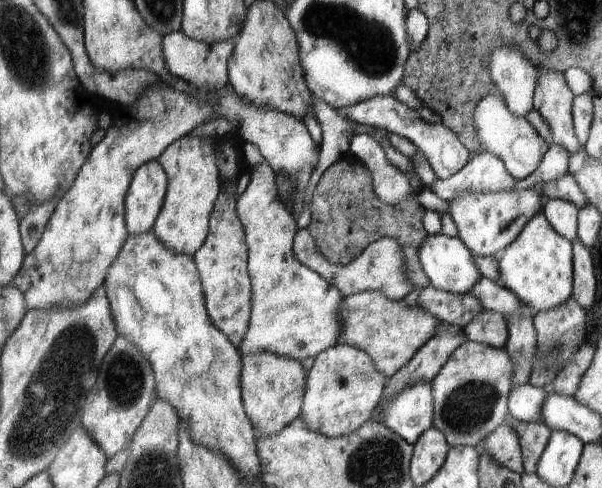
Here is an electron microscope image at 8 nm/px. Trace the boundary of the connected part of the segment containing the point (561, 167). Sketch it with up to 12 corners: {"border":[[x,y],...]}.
{"border":[[551,145],[529,178],[515,182],[513,190],[563,178],[569,152]]}

